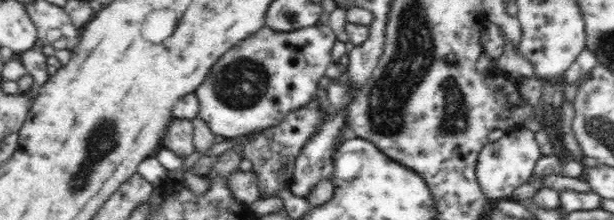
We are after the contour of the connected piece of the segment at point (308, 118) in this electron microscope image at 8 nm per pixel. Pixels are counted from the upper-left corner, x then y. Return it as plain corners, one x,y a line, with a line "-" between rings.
314,98
305,107
287,113
279,125
258,130
258,134
251,139
246,139
241,145
244,158
252,164
252,172
259,179
259,192
261,199
275,197
278,193
291,185
295,159
298,159
305,143
313,136
327,112
319,110
319,104

